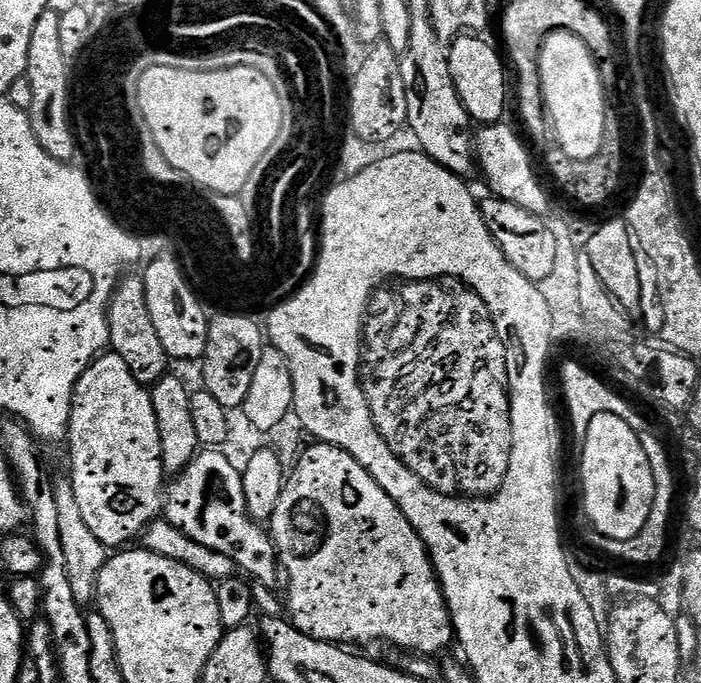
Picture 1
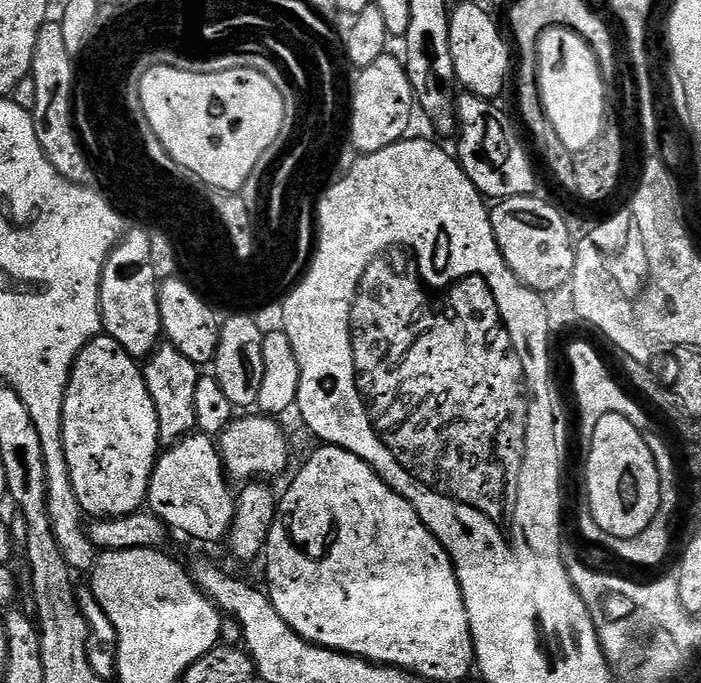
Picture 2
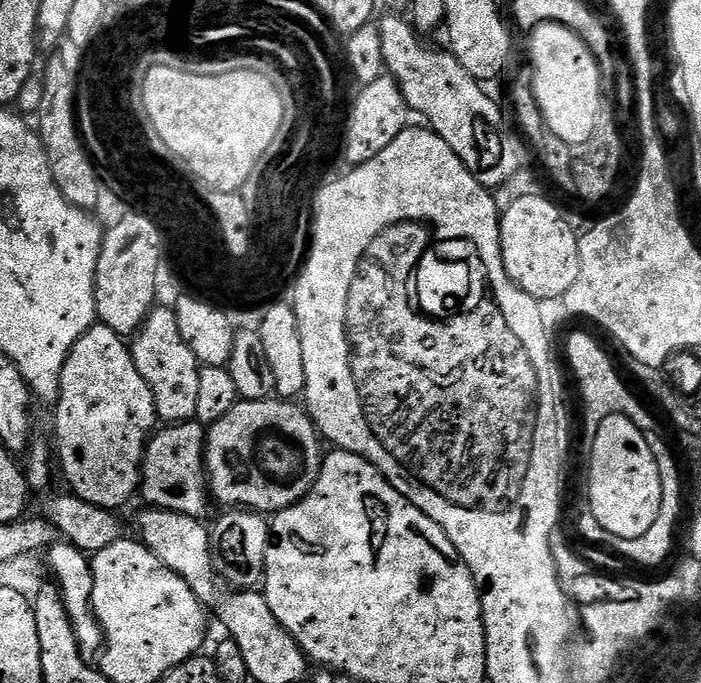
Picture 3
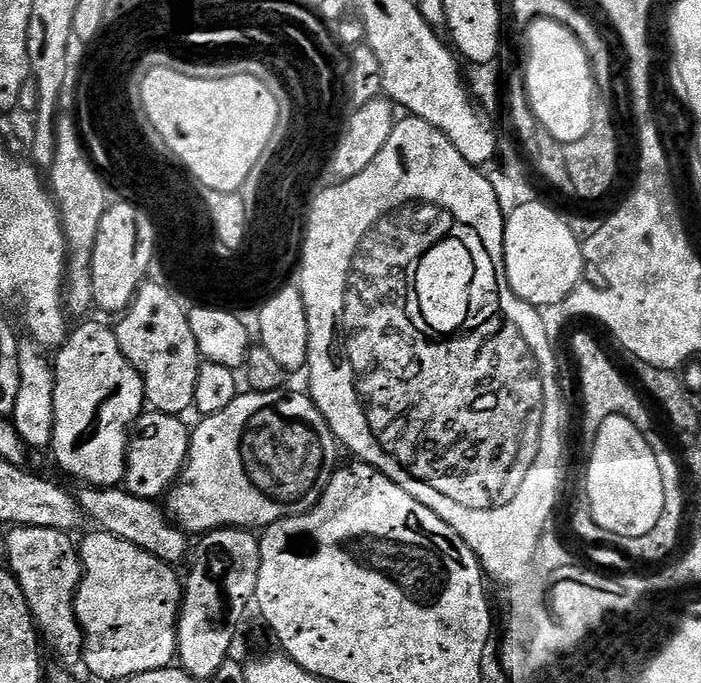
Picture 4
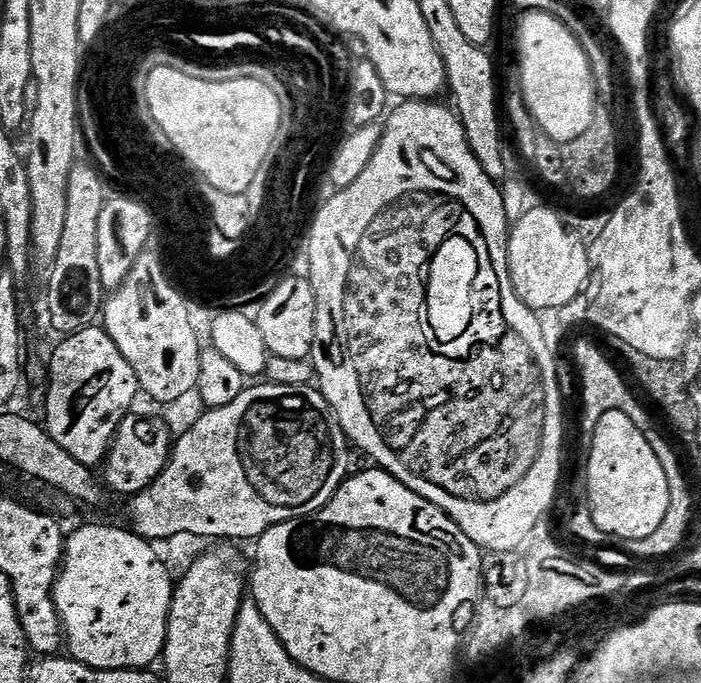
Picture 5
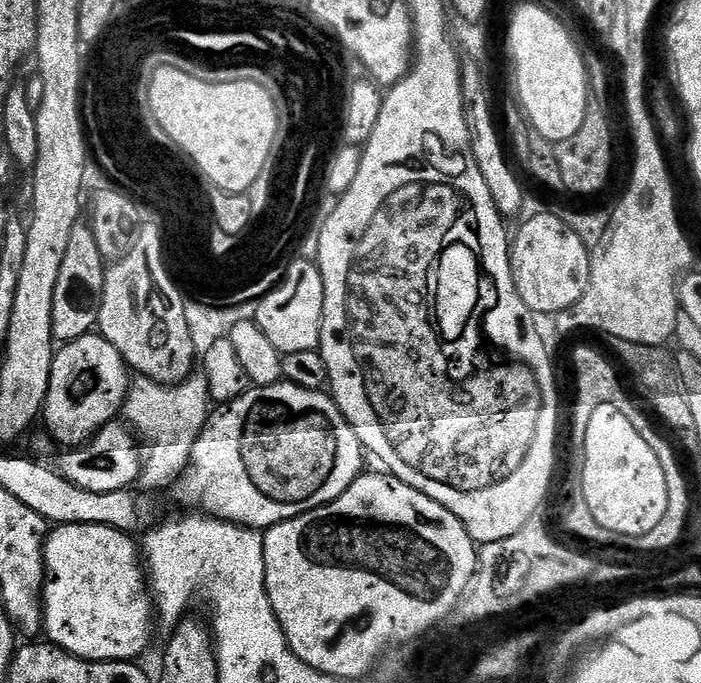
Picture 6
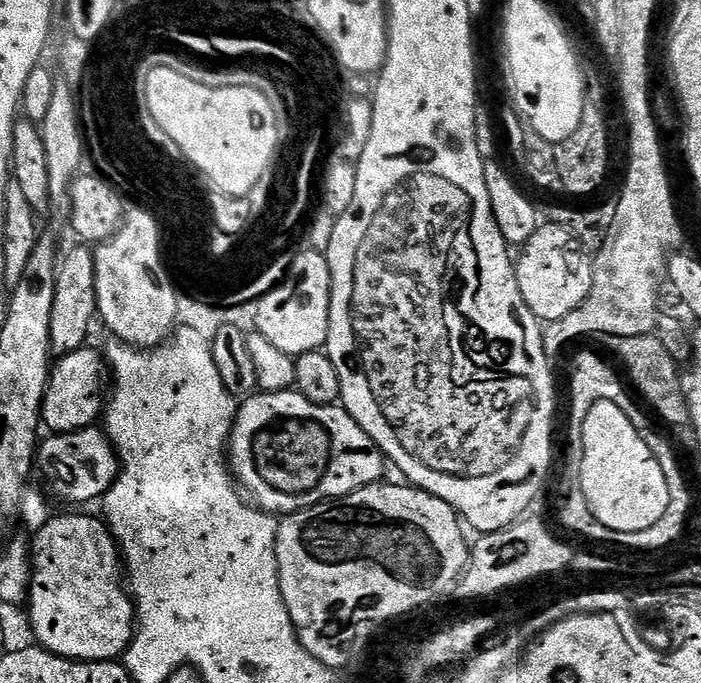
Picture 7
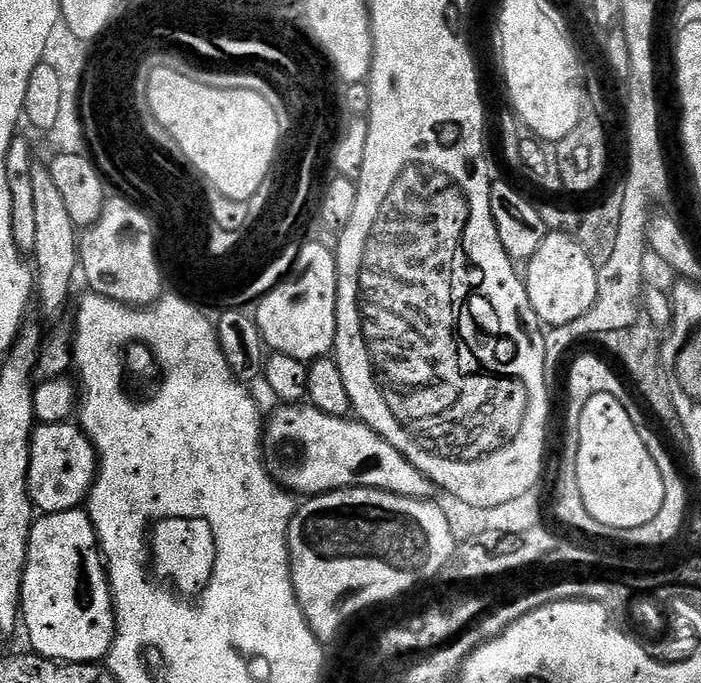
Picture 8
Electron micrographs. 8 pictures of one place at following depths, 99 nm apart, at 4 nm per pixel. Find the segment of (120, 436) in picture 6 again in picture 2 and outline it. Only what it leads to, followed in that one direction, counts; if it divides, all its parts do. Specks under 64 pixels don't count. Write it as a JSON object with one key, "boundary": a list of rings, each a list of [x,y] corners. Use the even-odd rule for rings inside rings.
{"boundary":[[[201,432],[192,433],[167,447],[158,457],[148,487],[149,511],[162,518],[169,529],[212,544],[228,535],[236,501],[228,489],[229,477],[224,471],[217,441]]]}

